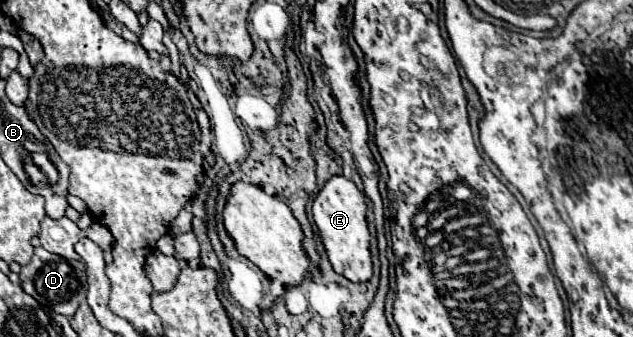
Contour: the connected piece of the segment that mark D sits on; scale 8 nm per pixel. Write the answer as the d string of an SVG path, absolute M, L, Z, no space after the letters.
M41 246L35 248L35 254L33 254L31 262L21 268L19 276L21 276L21 286L27 294L37 298L39 304L49 306L51 310L55 310L57 314L63 314L67 318L71 318L75 314L75 310L79 308L79 304L87 296L85 264L79 262L79 260L73 260L73 264L71 264L69 260L65 260L57 254L51 254Z

